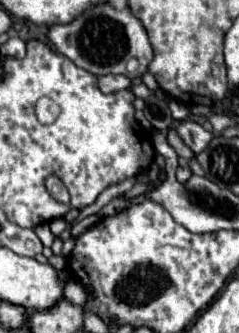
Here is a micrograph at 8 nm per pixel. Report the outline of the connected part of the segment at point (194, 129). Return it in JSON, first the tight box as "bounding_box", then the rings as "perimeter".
{"bounding_box":[176,121,212,153],"perimeter":[[[182,121],[178,127],[176,127],[178,135],[184,139],[184,143],[194,151],[194,153],[200,153],[208,147],[208,143],[212,141],[212,133],[206,131],[202,125],[194,123],[194,121]]]}

